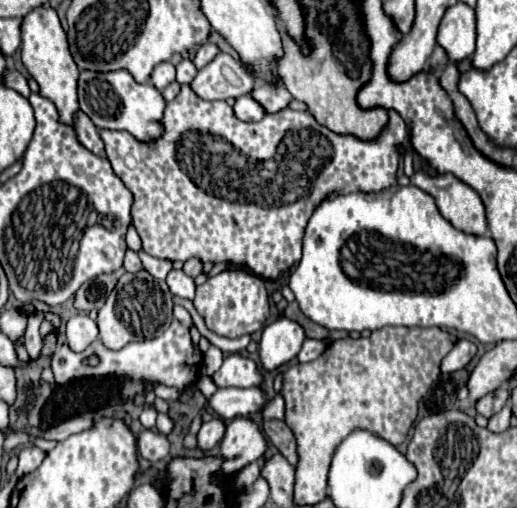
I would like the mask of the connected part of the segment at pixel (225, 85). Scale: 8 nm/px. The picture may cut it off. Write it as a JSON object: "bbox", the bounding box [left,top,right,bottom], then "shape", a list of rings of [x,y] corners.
{"bbox":[190,52,254,100],"shape":[[[220,52],[210,64],[198,70],[190,88],[202,100],[228,100],[248,94],[254,86],[254,76],[230,54]]]}

